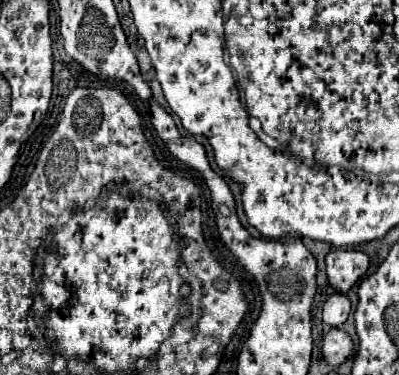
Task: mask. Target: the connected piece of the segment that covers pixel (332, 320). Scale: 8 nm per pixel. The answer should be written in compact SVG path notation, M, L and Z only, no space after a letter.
M341 293L331 295L323 307L323 321L330 327L341 327L349 316L349 299Z

